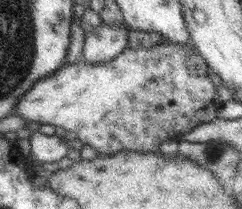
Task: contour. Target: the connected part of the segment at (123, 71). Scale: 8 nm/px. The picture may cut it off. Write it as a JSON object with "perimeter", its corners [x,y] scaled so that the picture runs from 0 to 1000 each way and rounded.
{"perimeter":[[[653,211],[587,234],[529,230],[488,278],[430,301],[372,301],[351,287],[269,311],[223,364],[161,397],[116,455],[99,455],[74,541],[99,574],[165,593],[211,593],[302,627],[355,694],[376,694],[417,742],[471,746],[500,727],[620,737],[657,727],[661,694],[698,665],[748,684],[773,636],[851,589],[909,569],[909,536],[934,493],[905,483],[901,416],[884,397],[888,349],[855,282],[798,234]]]}

